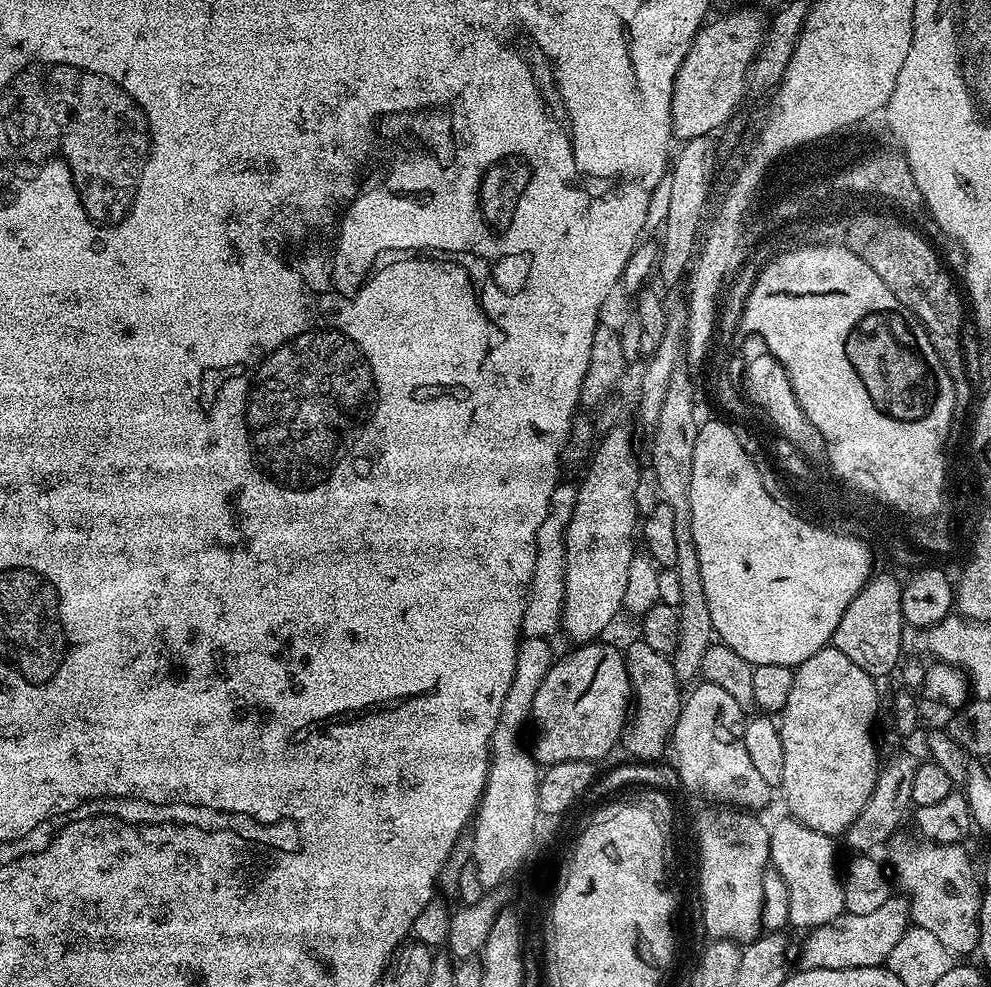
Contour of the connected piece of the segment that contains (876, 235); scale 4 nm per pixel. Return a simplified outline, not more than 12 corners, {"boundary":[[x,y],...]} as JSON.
{"boundary":[[864,216],[846,247],[928,329],[970,403],[961,289],[914,229]]}

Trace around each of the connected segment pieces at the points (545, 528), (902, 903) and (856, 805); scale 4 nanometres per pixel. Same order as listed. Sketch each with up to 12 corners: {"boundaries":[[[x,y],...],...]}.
{"boundaries":[[[559,483],[538,528],[523,635],[562,628],[565,528],[578,490]],[[893,894],[870,914],[843,912],[807,933],[803,970],[887,965],[910,927]],[[831,646],[778,716],[791,819],[833,838],[882,760],[877,681]]]}

